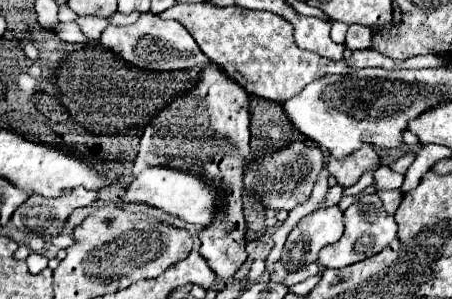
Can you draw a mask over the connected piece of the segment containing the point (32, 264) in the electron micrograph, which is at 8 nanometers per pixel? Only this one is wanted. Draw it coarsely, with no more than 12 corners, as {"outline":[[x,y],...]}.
{"outline":[[39,253],[27,257],[31,273],[39,273],[47,267],[47,257]]}

